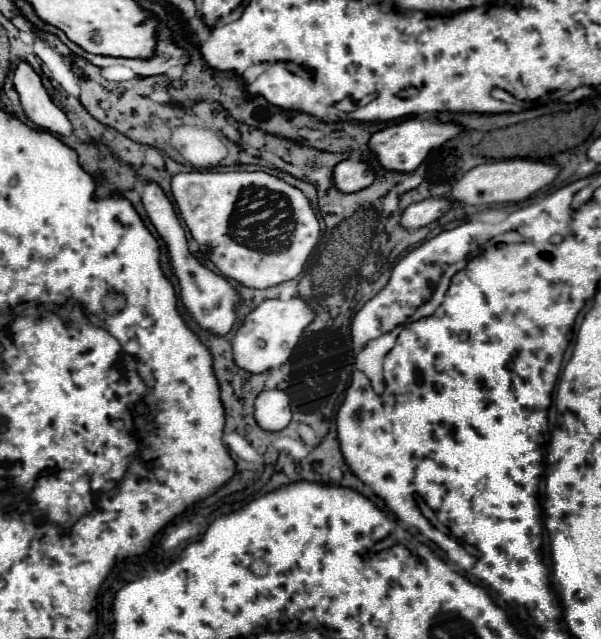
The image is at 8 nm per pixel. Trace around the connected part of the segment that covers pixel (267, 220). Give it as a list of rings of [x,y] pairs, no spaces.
[[[262,170],[176,174],[172,194],[190,234],[218,270],[250,288],[294,280],[320,238],[320,222],[306,194]]]

